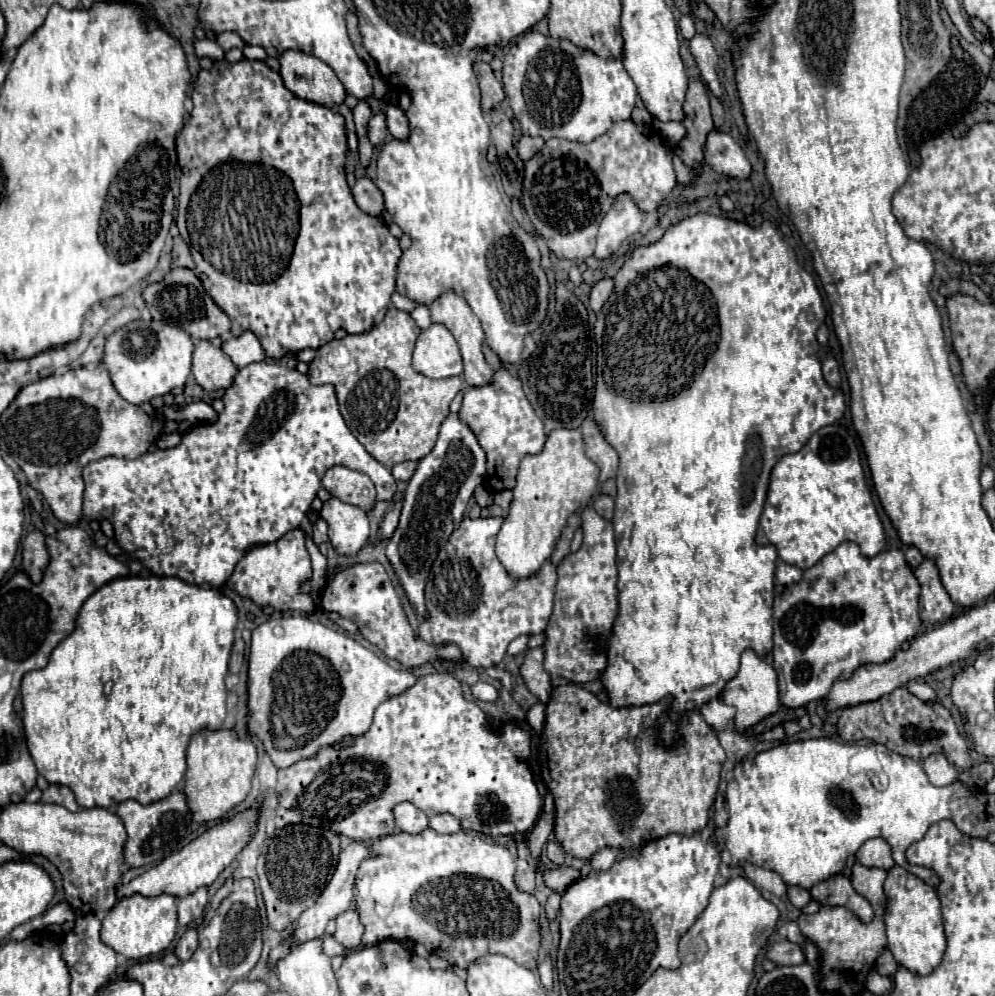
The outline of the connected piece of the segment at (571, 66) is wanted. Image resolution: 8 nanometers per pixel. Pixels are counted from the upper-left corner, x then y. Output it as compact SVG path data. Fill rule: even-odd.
M537 30L521 34L509 44L505 58L505 92L517 122L527 136L591 142L615 122L629 120L637 88L621 60L603 60L569 40L555 40Z

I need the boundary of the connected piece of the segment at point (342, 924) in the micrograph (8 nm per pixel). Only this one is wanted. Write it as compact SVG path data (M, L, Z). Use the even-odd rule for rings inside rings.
M347 910L337 916L337 930L335 930L335 940L341 942L345 948L355 950L361 946L361 936L363 936L363 924L359 920L359 914L355 910Z

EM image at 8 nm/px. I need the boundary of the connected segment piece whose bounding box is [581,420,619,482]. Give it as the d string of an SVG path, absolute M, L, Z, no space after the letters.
M585 420L583 426L583 440L585 440L585 454L599 466L601 476L599 480L605 482L607 478L613 478L617 474L619 458L613 446L603 438L599 426L593 420Z

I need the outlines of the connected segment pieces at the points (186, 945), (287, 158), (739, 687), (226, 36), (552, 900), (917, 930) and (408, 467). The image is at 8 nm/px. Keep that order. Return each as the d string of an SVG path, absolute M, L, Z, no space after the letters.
M189 928L181 938L179 938L179 942L175 944L175 956L179 958L179 962L185 962L185 960L189 960L191 958L191 954L195 952L195 948L197 948L197 930L193 930L193 928Z
M247 58L239 62L217 60L211 70L201 70L191 98L193 98L191 116L183 126L183 130L177 134L177 158L181 166L181 178L179 178L181 196L177 206L179 208L177 226L179 226L181 238L191 248L191 254L197 266L195 274L203 282L205 292L231 318L231 334L239 336L245 330L253 330L267 358L279 360L285 354L293 354L305 348L315 348L315 350L321 348L323 344L333 340L333 334L337 332L337 328L343 328L351 334L363 334L371 330L375 324L379 324L385 318L391 304L391 294L395 292L395 276L397 276L397 262L401 258L401 248L399 248L399 240L391 236L383 220L365 214L351 196L351 190L345 182L345 158L347 158L345 118L323 104L297 98L295 94L291 94L291 90L285 88L279 72L271 70L261 60L247 60Z
M745 650L743 656L741 656L741 668L739 668L737 676L727 682L727 686L721 694L721 702L737 708L737 716L735 716L737 730L745 730L749 726L755 726L765 716L771 716L773 712L777 712L779 706L781 706L779 694L777 694L777 674L775 674L775 670L769 664L765 664L753 650Z
M221 32L221 34L215 36L215 42L217 42L225 52L231 50L231 48L243 48L243 46L245 46L245 42L243 42L235 32Z
M553 892L549 898L547 898L547 904L545 904L545 914L547 914L547 920L553 920L559 912L559 900L561 896L557 892Z
M893 866L887 872L885 880L885 896L887 896L887 946L897 960L899 966L905 966L917 974L929 974L939 966L945 952L945 934L943 934L943 918L941 904L933 886L925 884L921 878L915 878L911 872L901 866Z
M401 462L401 464L395 464L391 468L391 474L393 474L395 480L405 480L407 482L413 476L415 468L417 468L417 462Z

